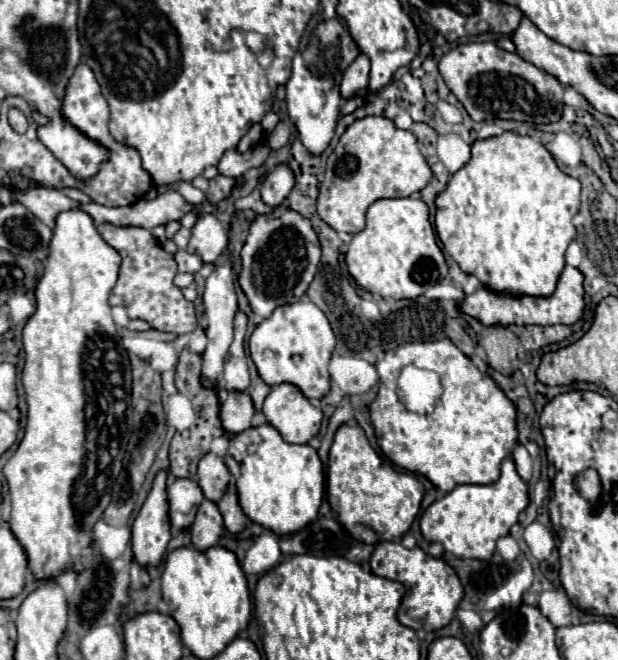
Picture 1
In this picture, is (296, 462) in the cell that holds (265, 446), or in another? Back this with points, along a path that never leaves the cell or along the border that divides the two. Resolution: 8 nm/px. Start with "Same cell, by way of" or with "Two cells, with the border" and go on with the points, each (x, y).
Same cell, by way of (291, 459)

